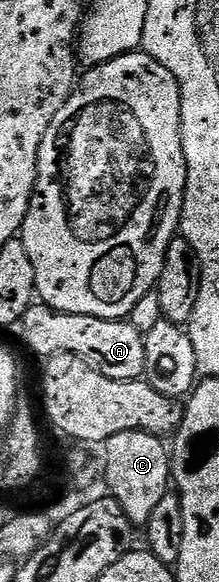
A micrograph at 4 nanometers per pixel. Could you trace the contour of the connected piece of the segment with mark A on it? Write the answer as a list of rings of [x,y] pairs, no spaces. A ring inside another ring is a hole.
[[[34,304],[21,318],[20,330],[30,352],[38,354],[41,360],[48,360],[55,354],[70,354],[79,356],[79,360],[111,380],[141,380],[145,377],[145,336],[128,320],[59,312],[44,304]]]

